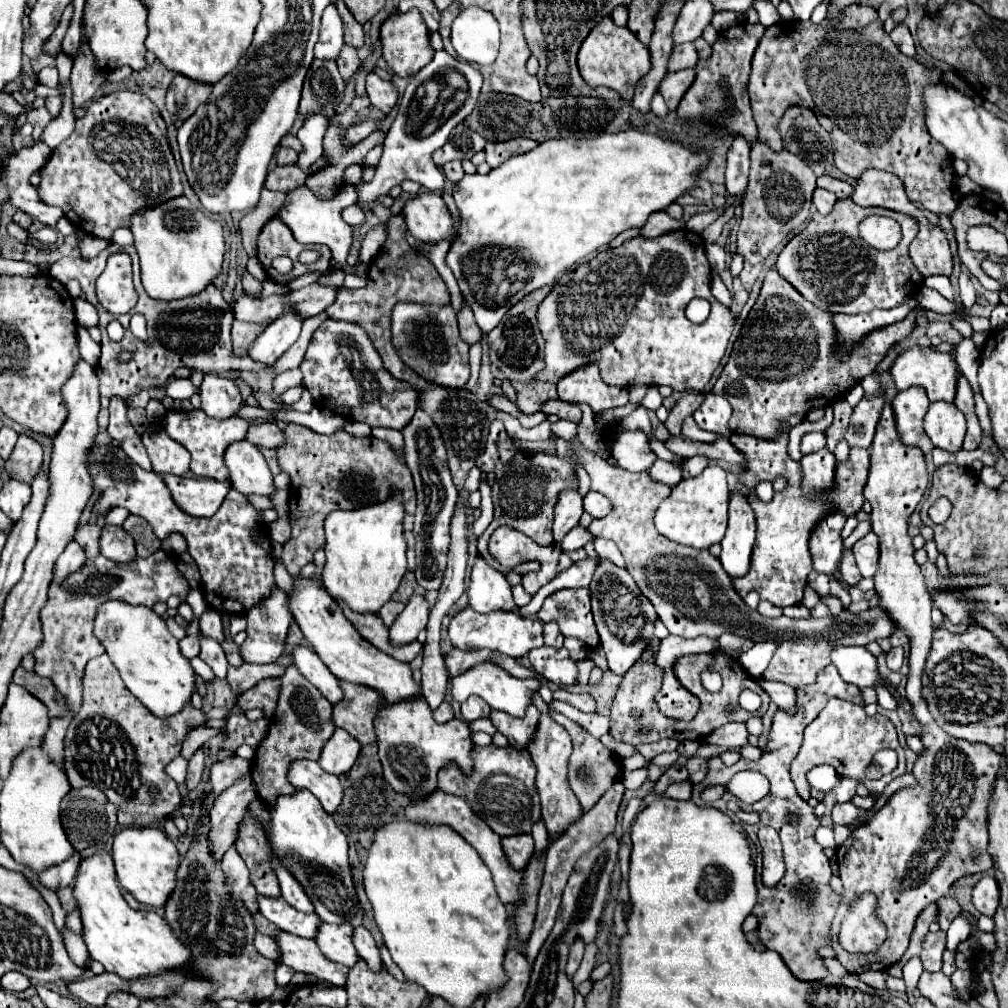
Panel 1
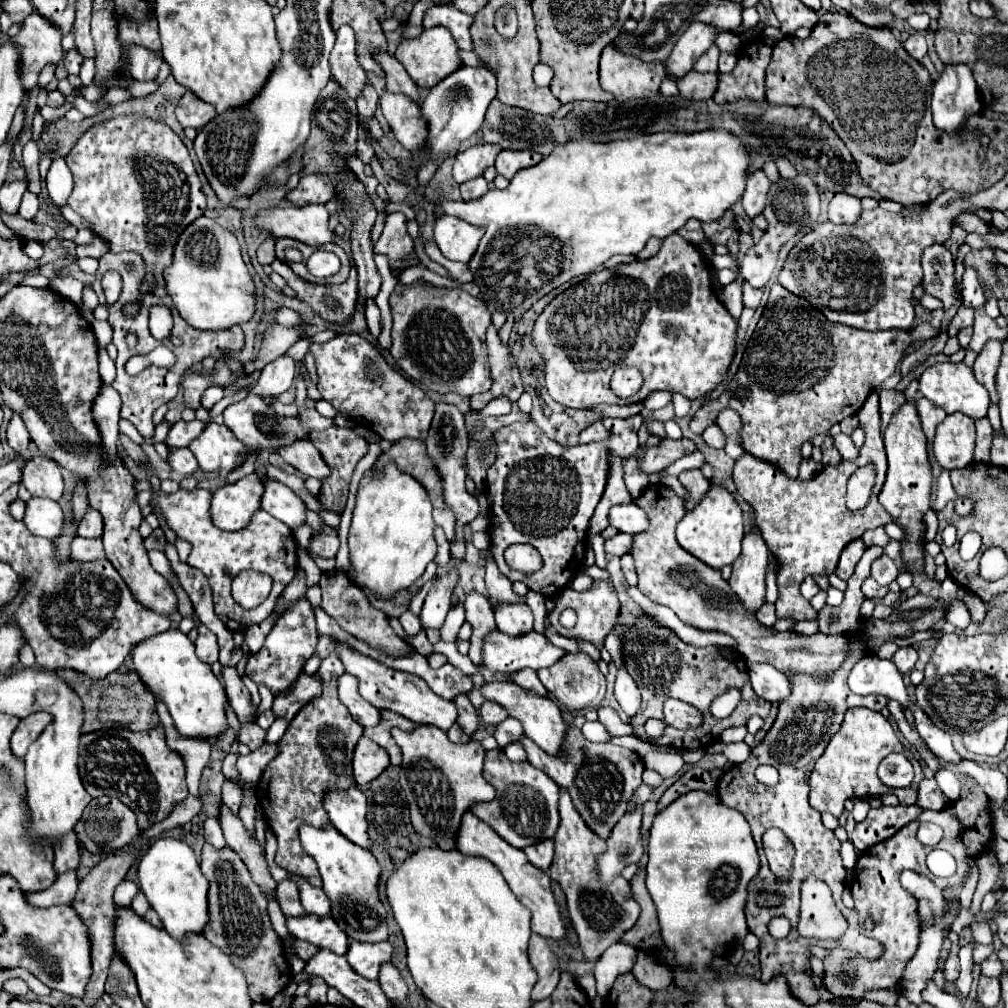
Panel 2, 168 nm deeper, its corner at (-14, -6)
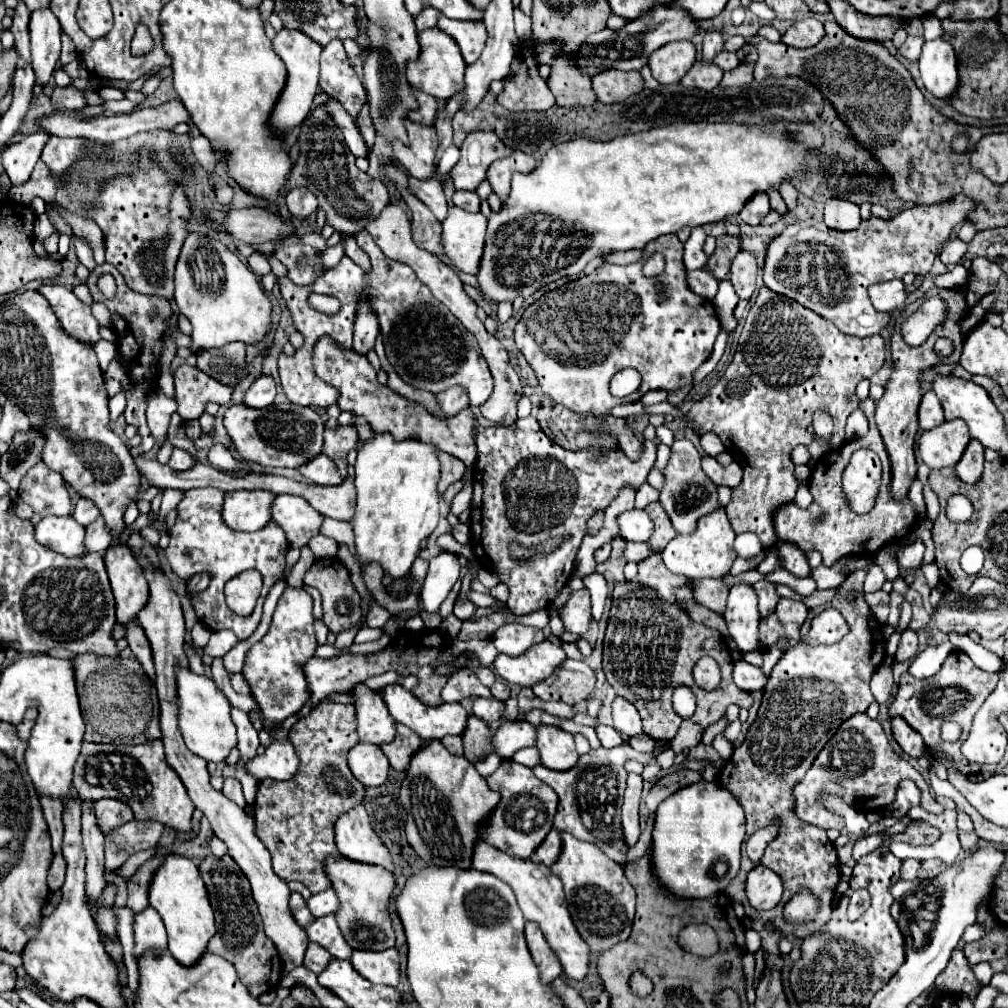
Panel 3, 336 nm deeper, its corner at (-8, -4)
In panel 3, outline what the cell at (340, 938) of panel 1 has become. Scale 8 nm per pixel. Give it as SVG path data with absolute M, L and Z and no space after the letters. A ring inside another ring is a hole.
M355 949L351 957L353 969L371 983L397 987L399 983L399 953L397 949L361 951Z

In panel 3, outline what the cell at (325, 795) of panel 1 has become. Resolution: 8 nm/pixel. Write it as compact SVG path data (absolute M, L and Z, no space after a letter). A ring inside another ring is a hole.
M361 803L339 815L339 819L335 821L335 843L339 853L349 859L381 865L387 871L393 871L389 851L371 829L367 811Z

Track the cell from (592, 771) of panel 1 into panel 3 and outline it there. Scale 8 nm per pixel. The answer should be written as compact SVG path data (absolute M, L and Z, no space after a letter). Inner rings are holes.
M629 745L613 747L613 749L591 749L589 753L581 755L577 765L567 771L551 771L543 763L533 767L533 773L537 779L547 783L557 795L559 795L559 811L555 815L555 829L557 831L569 831L581 841L595 843L617 863L625 863L627 847L623 843L621 835L621 795L625 791L627 771L625 763L629 759L635 759L641 765L649 765L651 761L657 761L661 769L669 769L673 765L675 753L671 749L665 749L661 753L635 753Z

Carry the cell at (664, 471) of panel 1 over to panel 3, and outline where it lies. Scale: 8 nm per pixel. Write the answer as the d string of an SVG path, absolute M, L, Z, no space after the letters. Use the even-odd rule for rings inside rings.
M679 439L671 445L671 459L663 471L665 475L665 487L661 491L661 505L665 507L665 511L669 513L669 519L673 521L673 527L675 531L679 533L689 533L693 531L697 519L701 515L707 515L709 511L717 509L719 507L719 501L717 501L717 487L715 483L703 473L701 469L701 455L699 451L695 449L695 445L687 439Z

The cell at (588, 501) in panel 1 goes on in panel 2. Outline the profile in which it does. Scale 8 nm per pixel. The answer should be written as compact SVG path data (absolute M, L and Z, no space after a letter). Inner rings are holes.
M635 503L615 505L609 513L609 521L621 533L629 533L629 535L643 533L643 529L647 529L647 513L643 513L643 509L639 509L639 505Z

